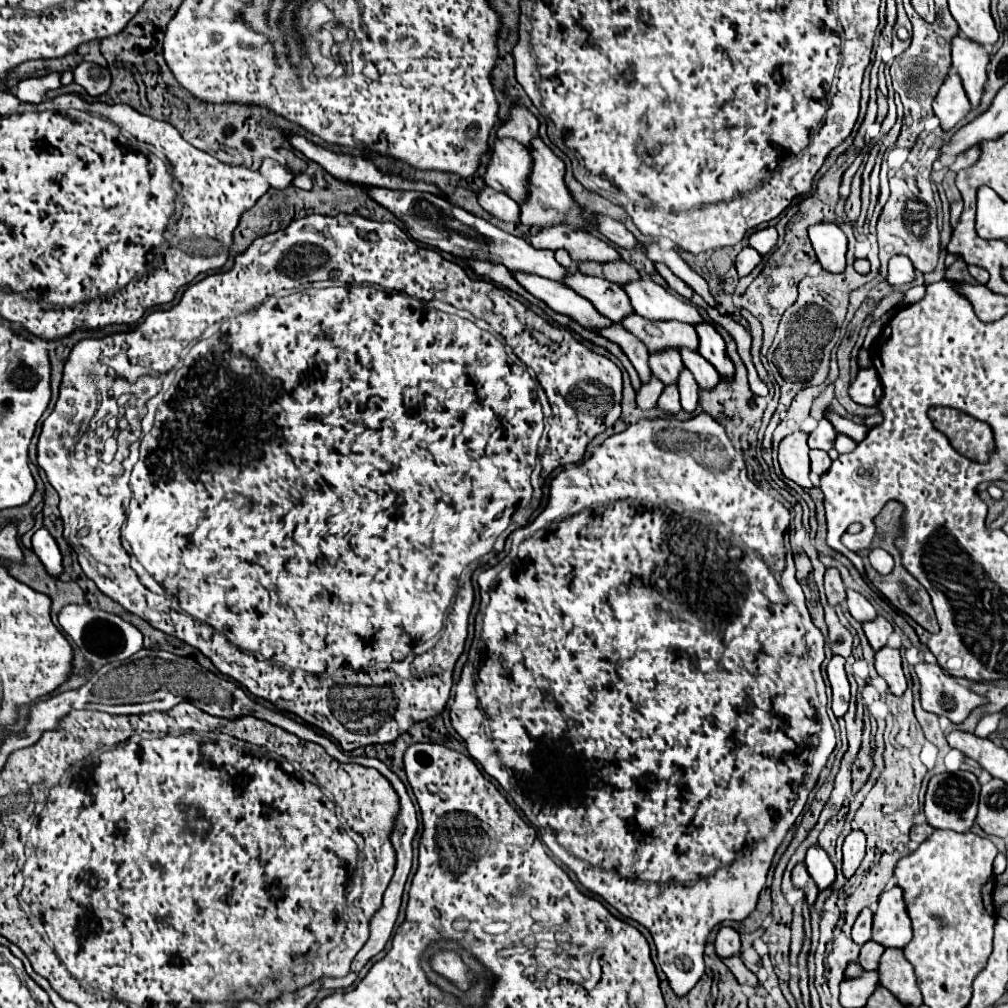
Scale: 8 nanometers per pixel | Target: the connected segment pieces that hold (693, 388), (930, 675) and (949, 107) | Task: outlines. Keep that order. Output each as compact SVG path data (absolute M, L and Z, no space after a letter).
M685 367L681 369L677 385L679 385L679 393L681 393L681 407L685 411L693 413L697 407L697 401L699 401L699 385L689 369L685 369Z
M917 663L915 673L921 683L919 693L923 709L927 713L947 717L955 725L963 723L973 709L989 703L983 695L973 693L971 689L959 685L957 679L945 675L939 665Z
M949 71L937 97L933 99L933 113L939 117L941 127L945 131L953 129L961 119L965 119L965 115L969 113L969 107L971 103L963 91L959 75L955 71Z

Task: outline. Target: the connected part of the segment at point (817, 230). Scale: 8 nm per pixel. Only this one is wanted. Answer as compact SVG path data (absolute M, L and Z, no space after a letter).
M817 223L809 227L809 239L825 271L841 273L845 269L847 237L835 223Z

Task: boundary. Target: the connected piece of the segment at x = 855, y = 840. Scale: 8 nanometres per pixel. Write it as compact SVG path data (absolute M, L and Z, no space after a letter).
M851 831L843 843L843 875L845 875L845 879L849 879L857 871L863 857L865 857L865 835L861 835L861 831Z

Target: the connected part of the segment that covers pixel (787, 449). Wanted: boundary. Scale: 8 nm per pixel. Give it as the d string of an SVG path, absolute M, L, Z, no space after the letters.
M791 433L779 443L779 465L787 479L803 489L811 489L809 479L809 447L805 443L807 433Z

